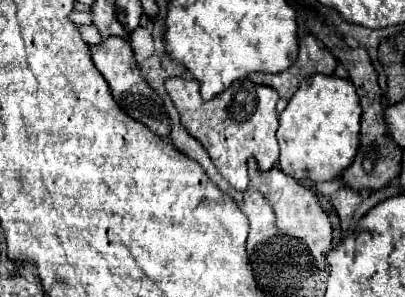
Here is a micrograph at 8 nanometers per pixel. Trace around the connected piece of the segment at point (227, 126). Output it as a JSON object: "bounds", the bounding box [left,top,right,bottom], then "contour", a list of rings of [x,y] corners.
{"bounds":[166,78,278,190],"contour":[[[168,78],[166,82],[166,92],[170,94],[180,114],[182,128],[206,148],[214,166],[230,182],[232,188],[246,190],[248,188],[248,172],[246,172],[248,158],[256,158],[260,172],[270,170],[274,162],[278,160],[278,142],[276,142],[278,94],[276,90],[268,86],[250,82],[248,78],[236,80],[228,90],[224,90],[222,94],[218,94],[216,98],[208,102],[202,100],[198,90],[200,86],[196,80]]]}

